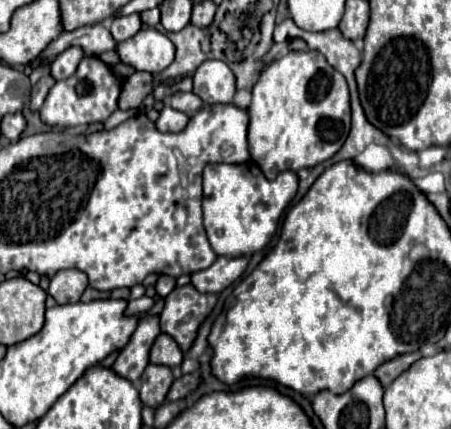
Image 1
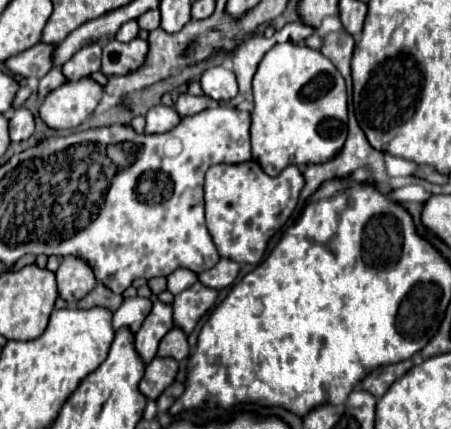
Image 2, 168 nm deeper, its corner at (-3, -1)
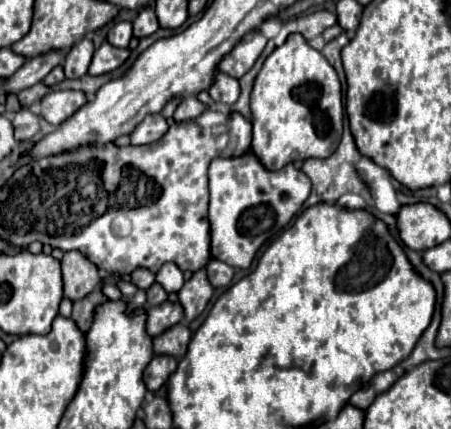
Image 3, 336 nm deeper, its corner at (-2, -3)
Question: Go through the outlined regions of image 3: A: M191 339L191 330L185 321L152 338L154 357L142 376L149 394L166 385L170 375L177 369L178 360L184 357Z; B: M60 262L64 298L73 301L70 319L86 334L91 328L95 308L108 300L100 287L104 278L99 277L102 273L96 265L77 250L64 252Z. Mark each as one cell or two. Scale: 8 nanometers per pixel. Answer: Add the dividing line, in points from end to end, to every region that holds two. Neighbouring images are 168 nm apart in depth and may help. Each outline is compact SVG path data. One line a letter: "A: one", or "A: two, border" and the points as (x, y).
A: two, border (154, 354), (171, 354), (177, 360)
B: two, border (99, 286), (86, 294), (73, 302)

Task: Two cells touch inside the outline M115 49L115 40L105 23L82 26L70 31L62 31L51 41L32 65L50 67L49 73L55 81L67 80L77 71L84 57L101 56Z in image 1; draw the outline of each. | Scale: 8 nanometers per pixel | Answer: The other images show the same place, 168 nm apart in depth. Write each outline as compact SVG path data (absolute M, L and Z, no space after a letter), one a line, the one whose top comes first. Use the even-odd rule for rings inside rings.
M105 23L82 26L70 31L62 31L55 40L51 41L43 52L35 58L32 65L51 67L53 61L68 48L81 47L88 56L101 56L102 53L115 49L115 40Z
M68 48L67 51L63 51L53 61L49 73L55 78L55 81L67 80L67 78L70 78L77 71L77 67L79 67L79 63L84 57L86 55L83 48Z

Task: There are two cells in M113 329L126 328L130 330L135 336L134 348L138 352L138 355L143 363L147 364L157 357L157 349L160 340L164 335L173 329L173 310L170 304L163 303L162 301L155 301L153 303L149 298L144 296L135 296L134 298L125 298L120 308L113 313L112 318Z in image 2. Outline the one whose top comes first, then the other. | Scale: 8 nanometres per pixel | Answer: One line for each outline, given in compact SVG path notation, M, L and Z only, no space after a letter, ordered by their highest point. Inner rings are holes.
M137 295L134 298L125 298L120 308L113 313L113 329L126 328L135 334L140 330L152 307L153 302L144 296Z
M155 301L150 314L133 337L134 348L143 363L150 363L157 357L160 340L174 327L171 305Z

